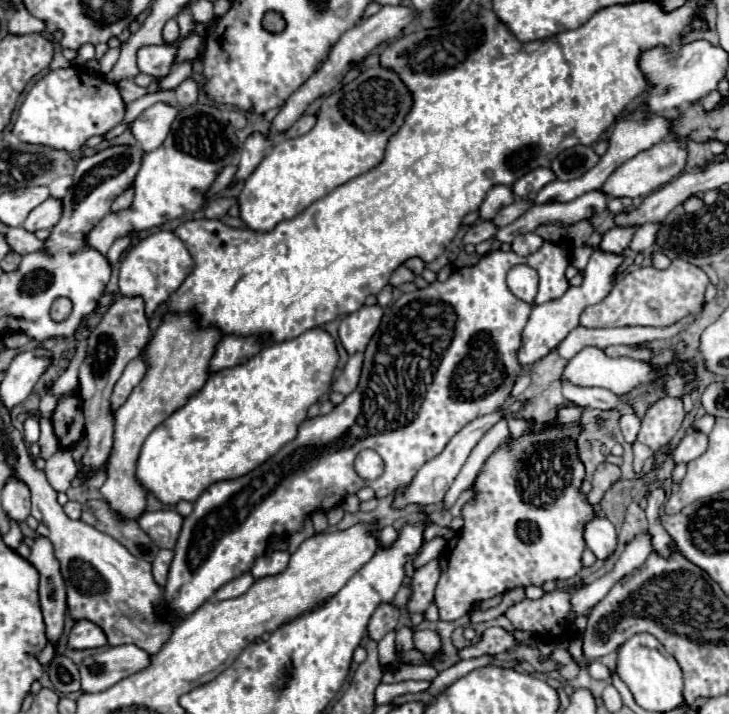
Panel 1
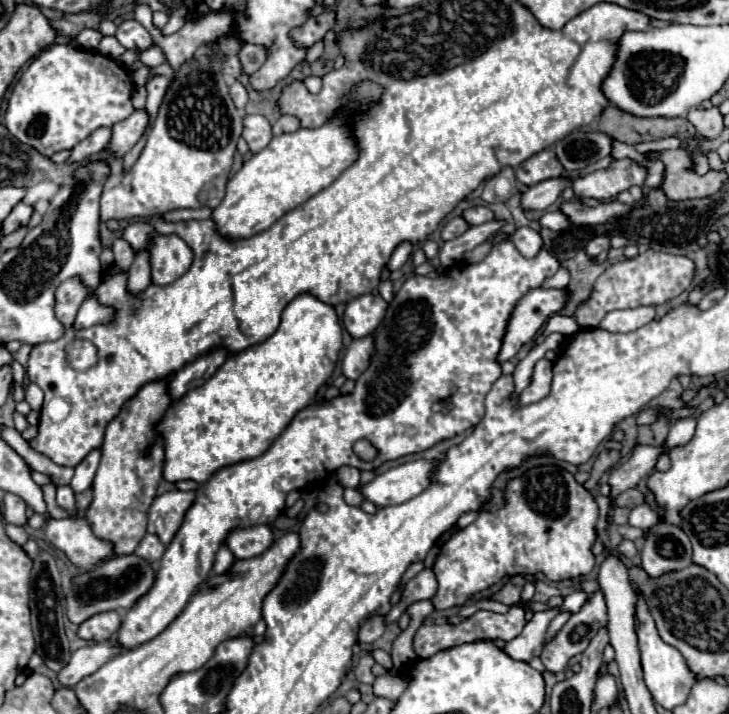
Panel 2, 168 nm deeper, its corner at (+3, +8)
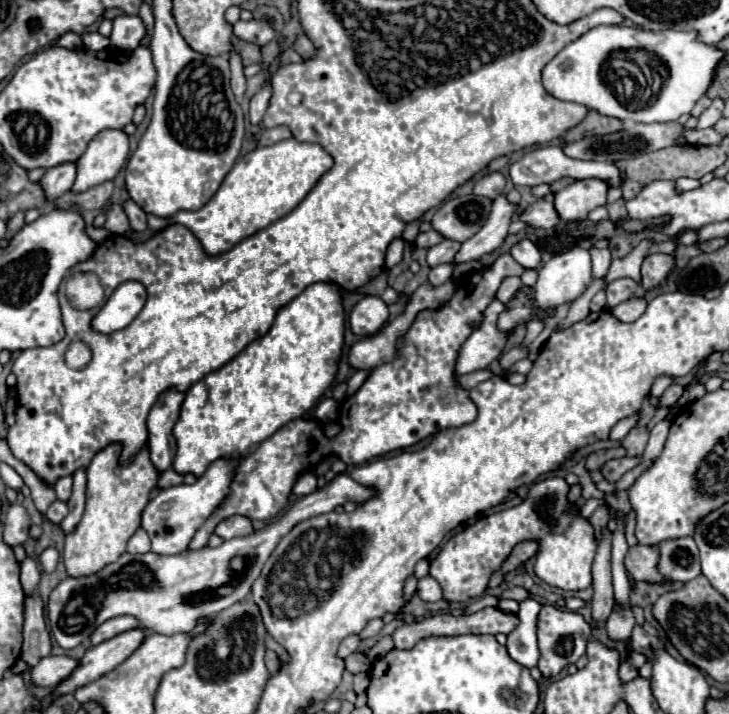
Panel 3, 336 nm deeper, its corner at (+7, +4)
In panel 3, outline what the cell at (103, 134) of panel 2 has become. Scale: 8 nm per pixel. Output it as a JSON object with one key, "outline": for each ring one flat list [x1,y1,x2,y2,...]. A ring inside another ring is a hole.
{"outline":[[69,162,65,166,55,166,53,170,47,170,37,184,41,186,45,198,49,202,53,202,55,198,59,198,65,192,69,192,69,186,73,186,75,174,77,174,77,170,75,170,73,162]]}

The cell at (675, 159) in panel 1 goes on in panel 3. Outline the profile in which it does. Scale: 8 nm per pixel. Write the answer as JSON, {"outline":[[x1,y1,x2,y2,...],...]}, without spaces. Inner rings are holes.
{"outline":[[577,180,555,194,555,212,559,214,561,222,583,220,593,208,605,206,607,190,609,186,605,186,601,180]]}

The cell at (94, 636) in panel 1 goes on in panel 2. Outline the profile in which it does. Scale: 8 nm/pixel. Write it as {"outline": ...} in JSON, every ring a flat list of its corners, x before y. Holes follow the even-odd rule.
{"outline":[[101,612,101,614,87,618,79,626,77,636,81,636,83,640,103,642,109,638,115,638,115,634,119,632,119,626,121,626,121,614,119,612]]}

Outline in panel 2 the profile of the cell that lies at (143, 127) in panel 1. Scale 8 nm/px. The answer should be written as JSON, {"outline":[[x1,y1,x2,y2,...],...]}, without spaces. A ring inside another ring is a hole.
{"outline":[[135,110,129,118,117,122,113,126,113,136,109,146,117,152,117,154,125,154,131,150,131,146,137,144,137,140,143,136,143,132,149,126,149,114,147,110]]}

